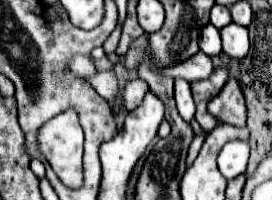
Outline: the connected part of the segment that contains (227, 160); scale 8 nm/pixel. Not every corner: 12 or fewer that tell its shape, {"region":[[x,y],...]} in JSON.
{"region":[[229,141],[219,153],[219,171],[235,179],[245,173],[247,141]]}

